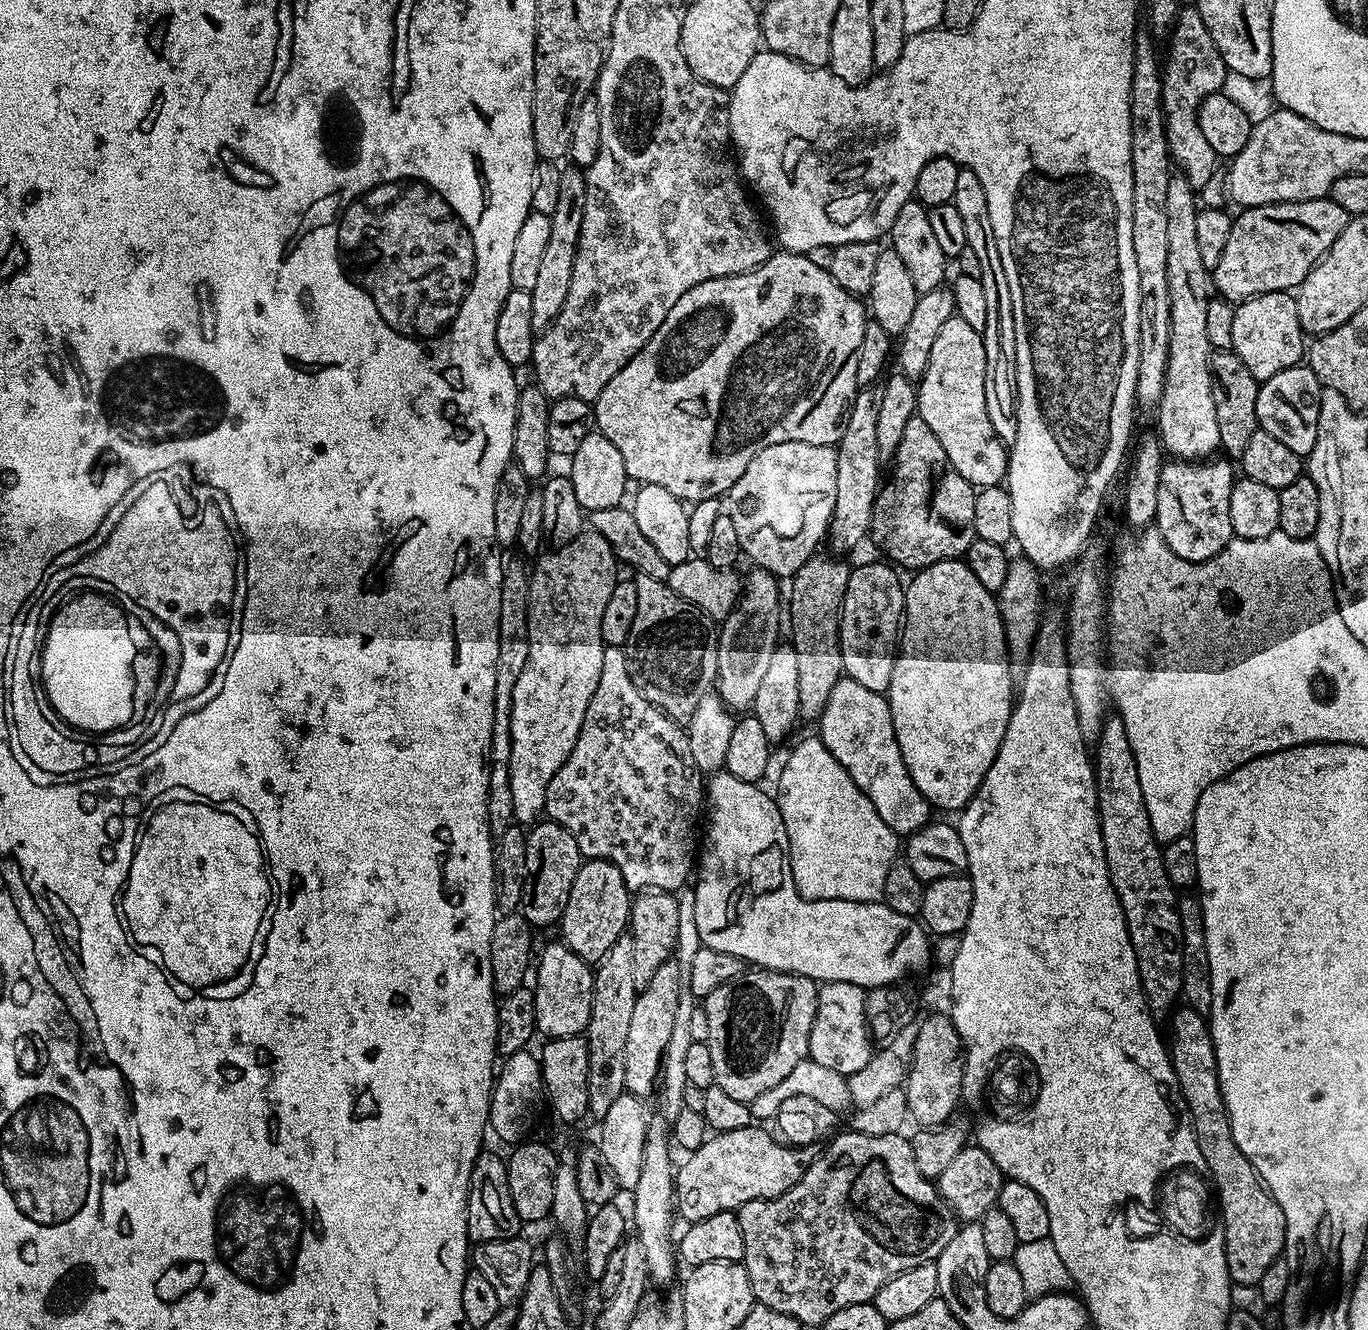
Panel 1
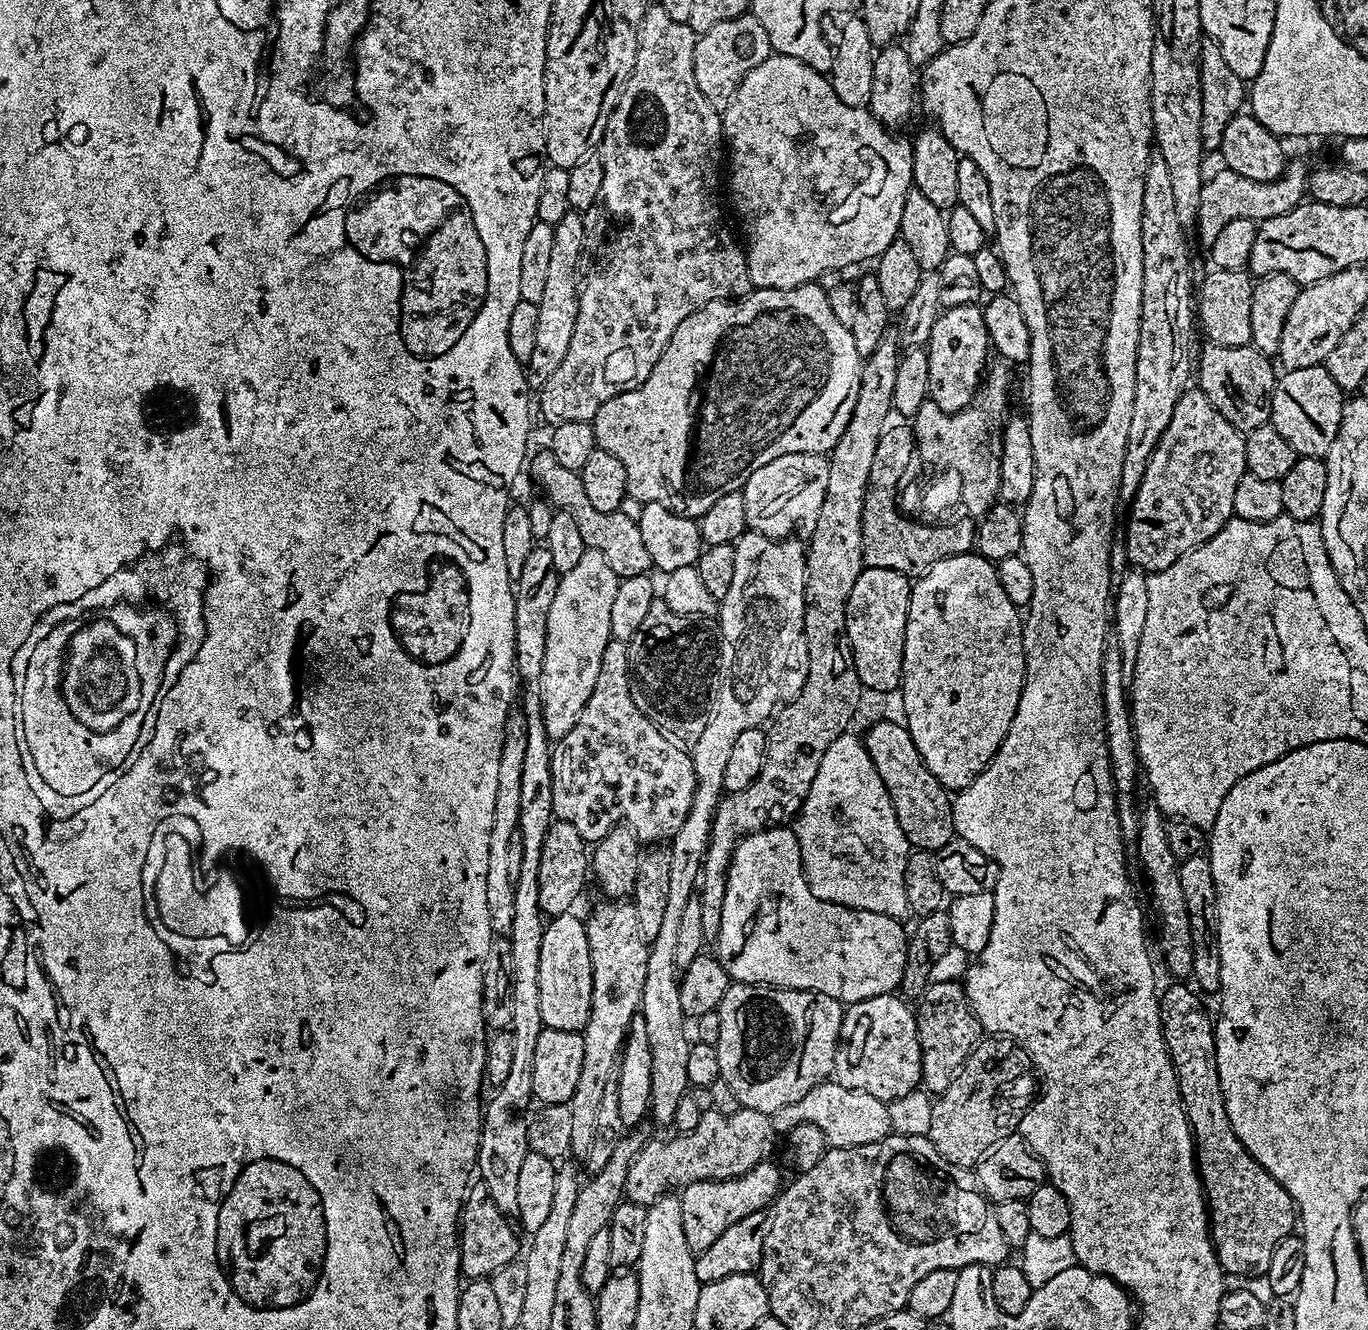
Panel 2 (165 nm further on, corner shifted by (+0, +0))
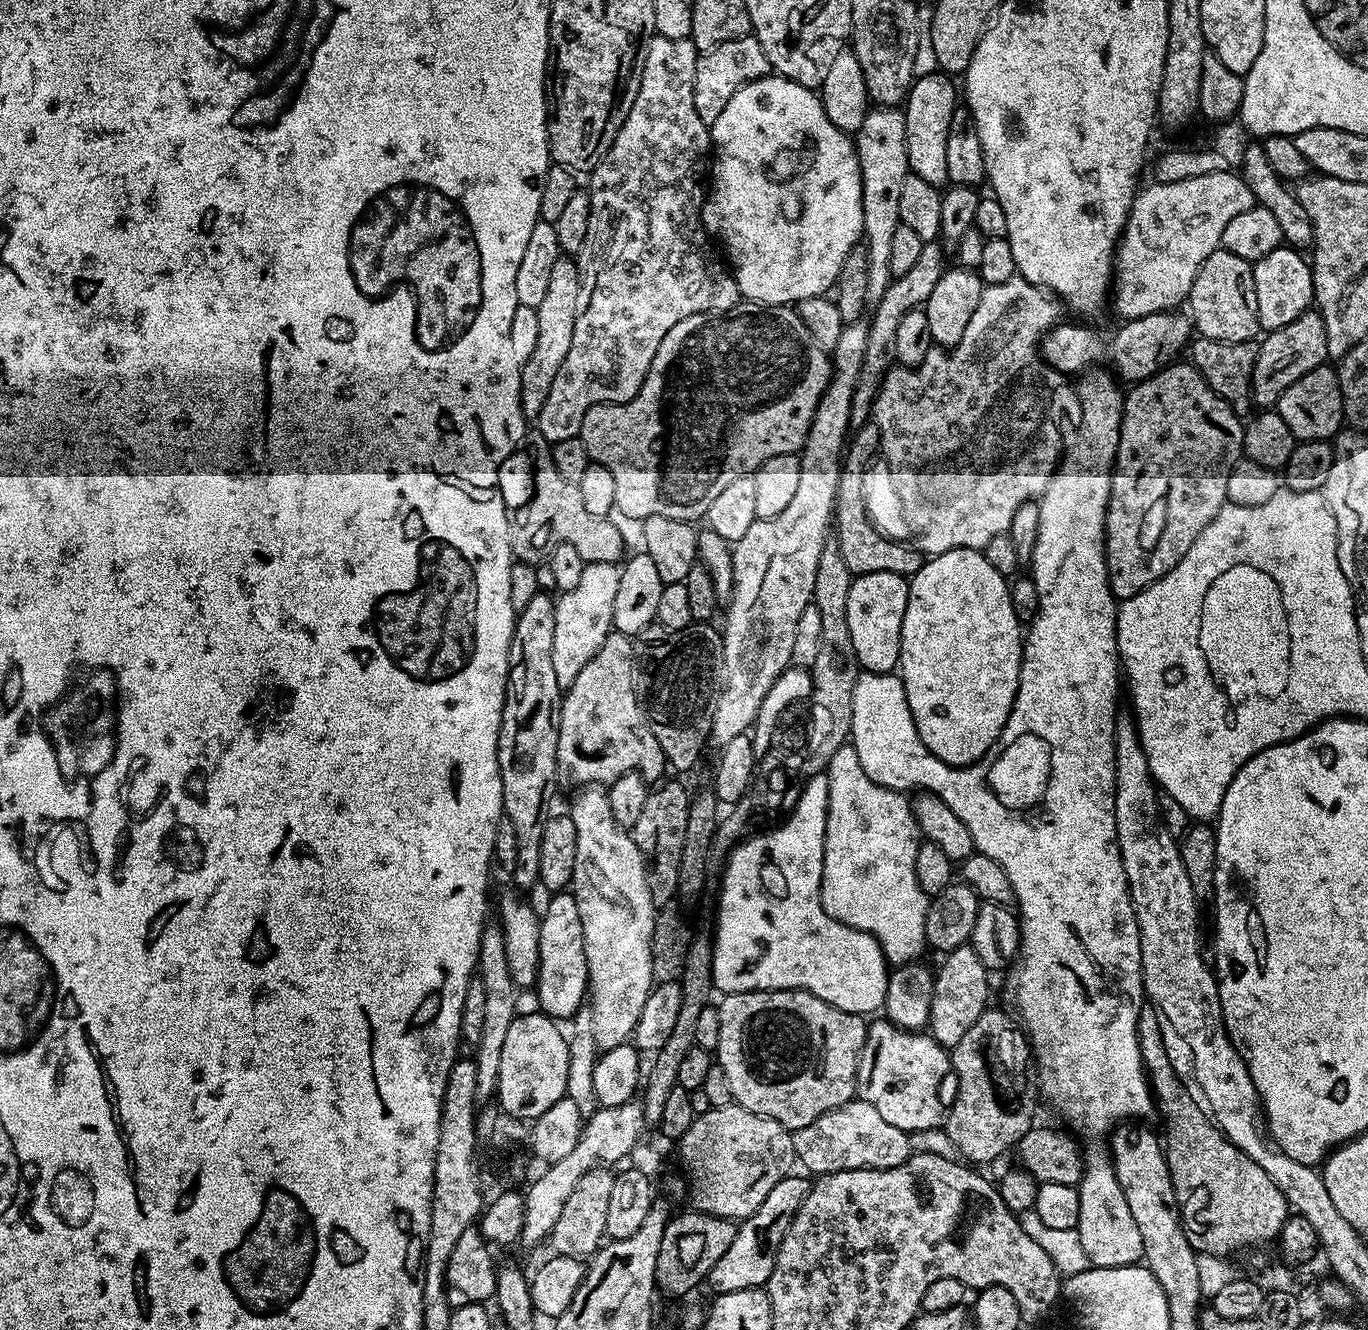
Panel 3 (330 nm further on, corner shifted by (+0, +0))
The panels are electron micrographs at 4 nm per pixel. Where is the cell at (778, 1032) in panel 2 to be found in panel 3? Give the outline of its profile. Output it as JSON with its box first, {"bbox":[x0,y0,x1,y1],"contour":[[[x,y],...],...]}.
{"bbox":[715,988,868,1130],"contour":[[[777,988],[770,992],[729,992],[718,1004],[718,1046],[715,1063],[726,1070],[732,1099],[754,1114],[774,1118],[782,1126],[795,1130],[810,1126],[822,1114],[848,1104],[856,1096],[858,1058],[868,1033],[863,1015],[838,1010],[809,992]]]}

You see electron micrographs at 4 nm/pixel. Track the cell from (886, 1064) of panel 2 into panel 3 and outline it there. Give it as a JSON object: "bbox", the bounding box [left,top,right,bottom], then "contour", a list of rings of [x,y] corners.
{"bbox":[856,1018,952,1133],"contour":[[[887,1018],[871,1021],[868,1024],[868,1033],[858,1058],[856,1071],[856,1096],[865,1100],[882,1119],[890,1122],[890,1126],[898,1126],[898,1130],[906,1133],[925,1132],[931,1128],[940,1128],[946,1116],[945,1105],[940,1105],[940,1087],[944,1079],[949,1079],[952,1072],[952,1062],[949,1049],[943,1048],[931,1035],[920,1030],[899,1028]]]}

